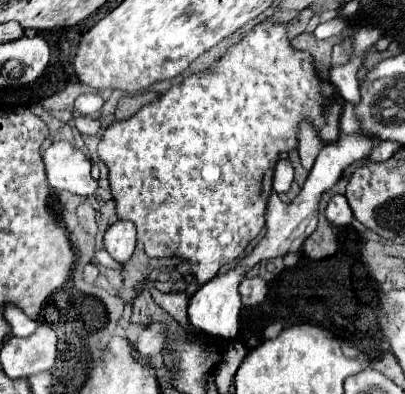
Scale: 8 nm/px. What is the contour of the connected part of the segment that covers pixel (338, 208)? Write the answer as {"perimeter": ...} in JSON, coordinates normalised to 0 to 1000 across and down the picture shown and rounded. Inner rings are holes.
{"perimeter":[[[830,492],[830,497],[815,503],[810,528],[805,528],[805,553],[810,553],[810,563],[820,574],[835,574],[835,579],[859,574],[869,563],[874,548],[869,548],[869,533],[864,533],[864,523],[859,523],[859,513],[854,513],[849,497]]]}

